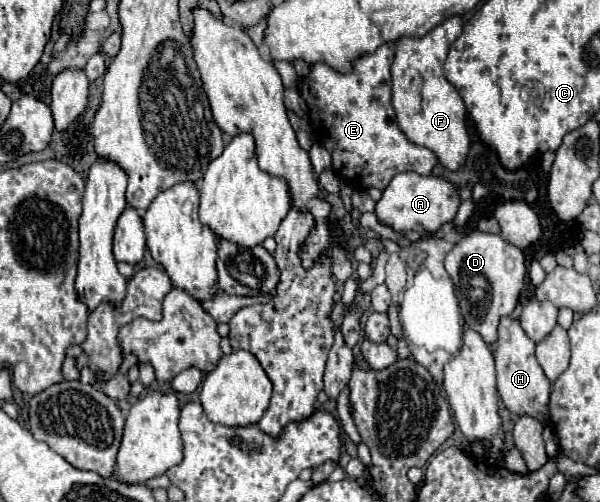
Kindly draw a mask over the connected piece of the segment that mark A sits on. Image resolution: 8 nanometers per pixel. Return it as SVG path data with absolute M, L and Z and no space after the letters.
M403 171L397 173L387 189L383 191L383 197L375 205L375 215L381 225L391 227L397 233L405 231L427 231L435 233L443 223L449 223L457 209L461 205L459 193L451 183L445 183L445 179L437 179L435 175L417 175L415 171Z

